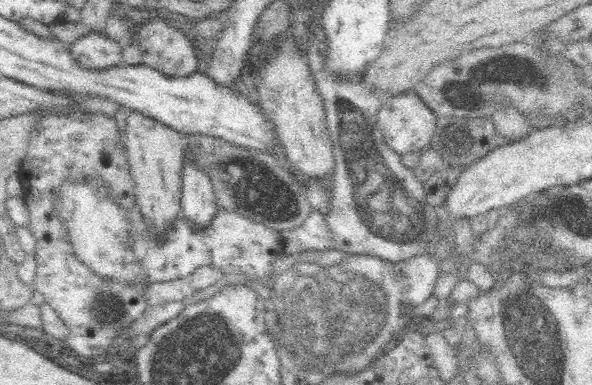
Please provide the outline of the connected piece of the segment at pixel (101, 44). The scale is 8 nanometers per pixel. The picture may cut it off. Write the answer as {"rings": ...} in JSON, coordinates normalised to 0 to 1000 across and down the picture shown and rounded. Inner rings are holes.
{"rings":[[[169,81],[144,83],[118,117],[125,153],[149,179],[172,182],[206,164],[203,112]]]}

